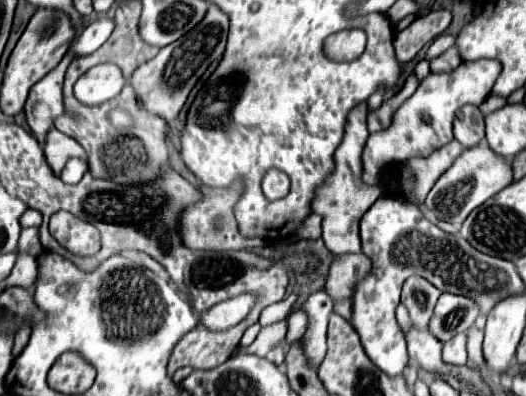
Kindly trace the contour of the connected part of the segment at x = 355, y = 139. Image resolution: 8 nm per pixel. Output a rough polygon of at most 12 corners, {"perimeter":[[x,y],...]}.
{"perimeter":[[367,103],[349,113],[333,173],[315,189],[333,255],[361,253],[359,221],[381,197],[359,181]]}

